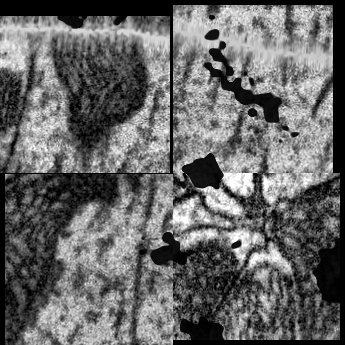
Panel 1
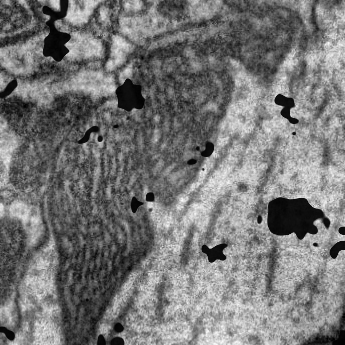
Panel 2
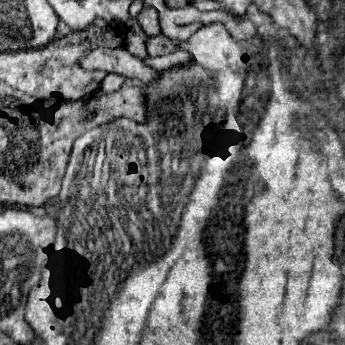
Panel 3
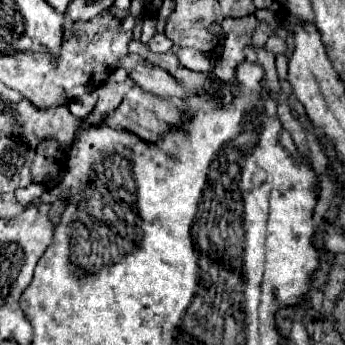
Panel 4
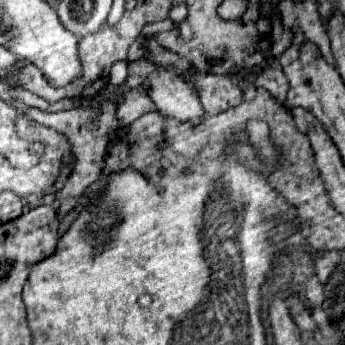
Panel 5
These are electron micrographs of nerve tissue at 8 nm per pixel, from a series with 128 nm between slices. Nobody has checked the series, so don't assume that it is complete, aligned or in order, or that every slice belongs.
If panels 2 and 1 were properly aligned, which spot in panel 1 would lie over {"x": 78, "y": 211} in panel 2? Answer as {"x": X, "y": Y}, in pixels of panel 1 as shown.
{"x": 82, "y": 53}

